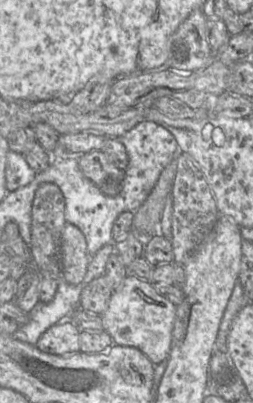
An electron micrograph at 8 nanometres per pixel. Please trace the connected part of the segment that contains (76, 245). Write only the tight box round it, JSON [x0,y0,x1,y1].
[62,223,91,285]

